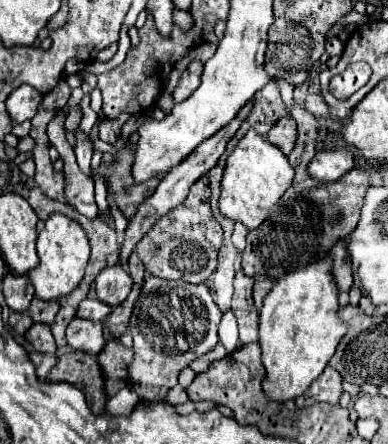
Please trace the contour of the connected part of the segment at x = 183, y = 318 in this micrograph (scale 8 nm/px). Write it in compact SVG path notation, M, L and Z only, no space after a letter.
M144 275L144 285L134 303L128 325L134 339L134 357L128 365L130 385L142 401L164 399L178 383L180 371L216 347L220 317L222 311L216 307L208 285Z

